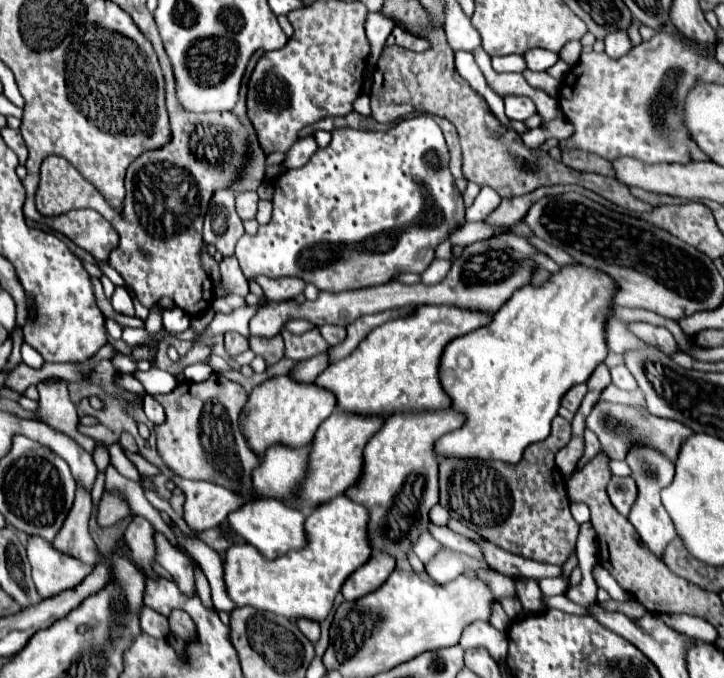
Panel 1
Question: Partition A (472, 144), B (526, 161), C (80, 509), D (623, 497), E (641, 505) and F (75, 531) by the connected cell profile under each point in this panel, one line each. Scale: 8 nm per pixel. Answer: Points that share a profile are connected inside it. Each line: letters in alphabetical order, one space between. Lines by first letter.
A B
C F
D
E

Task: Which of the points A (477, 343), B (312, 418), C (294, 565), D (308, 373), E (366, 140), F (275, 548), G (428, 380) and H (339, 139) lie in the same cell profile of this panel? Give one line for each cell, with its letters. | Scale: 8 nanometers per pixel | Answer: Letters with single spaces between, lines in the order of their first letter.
A
B
C
D
E H
F
G

